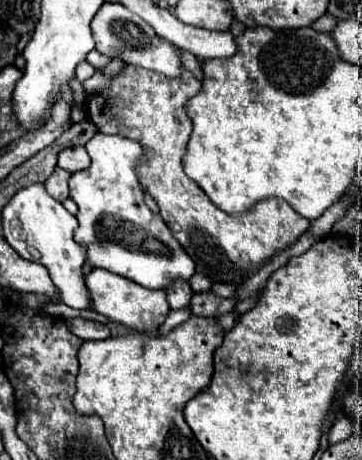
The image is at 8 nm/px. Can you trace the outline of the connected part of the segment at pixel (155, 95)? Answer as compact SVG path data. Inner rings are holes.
M125 66L119 76L103 90L91 96L87 100L87 120L91 120L101 134L119 134L131 140L137 140L143 148L141 162L137 164L137 176L143 192L151 194L153 200L159 204L161 218L171 228L171 234L179 240L179 244L185 248L185 252L193 258L197 264L197 272L207 274L213 282L243 282L243 274L251 268L267 260L273 252L285 248L291 244L297 236L309 230L309 220L303 220L285 200L263 200L263 204L255 204L247 216L231 216L223 210L219 210L209 196L183 172L183 152L187 146L187 140L191 136L191 120L185 112L185 102L195 96L201 90L201 80L183 68L183 76L177 76L175 80L169 80L167 76L159 76L157 72L149 72L143 68L131 68Z

